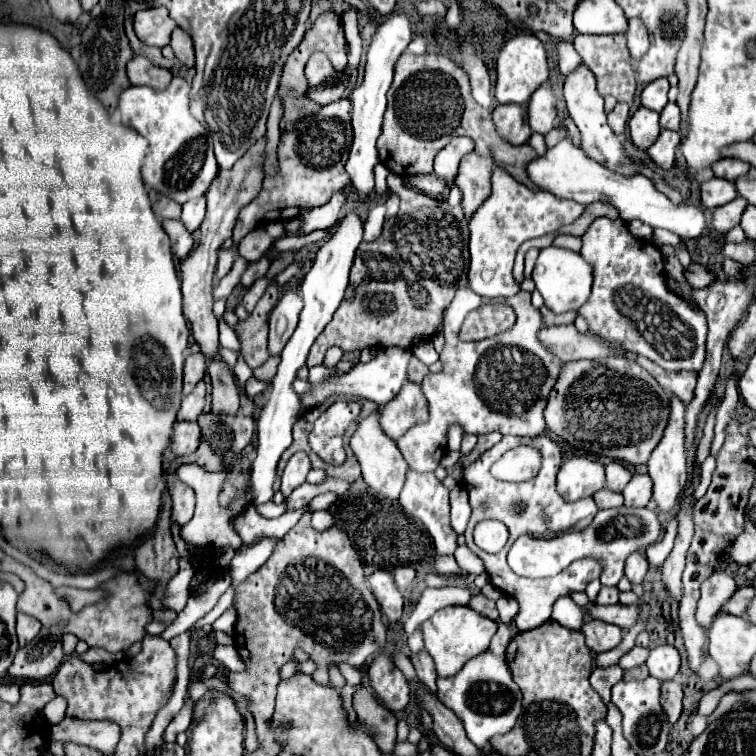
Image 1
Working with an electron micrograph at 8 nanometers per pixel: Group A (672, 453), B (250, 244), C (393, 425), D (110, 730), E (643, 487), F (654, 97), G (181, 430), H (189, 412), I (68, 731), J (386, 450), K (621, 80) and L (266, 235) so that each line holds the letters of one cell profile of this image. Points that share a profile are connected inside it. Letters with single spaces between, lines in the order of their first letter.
A
B L
C
D I
E
F
G
H
J
K

